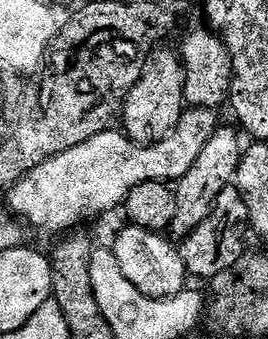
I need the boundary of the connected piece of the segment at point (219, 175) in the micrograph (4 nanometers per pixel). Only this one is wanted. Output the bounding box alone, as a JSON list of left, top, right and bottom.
[168,126,244,241]

